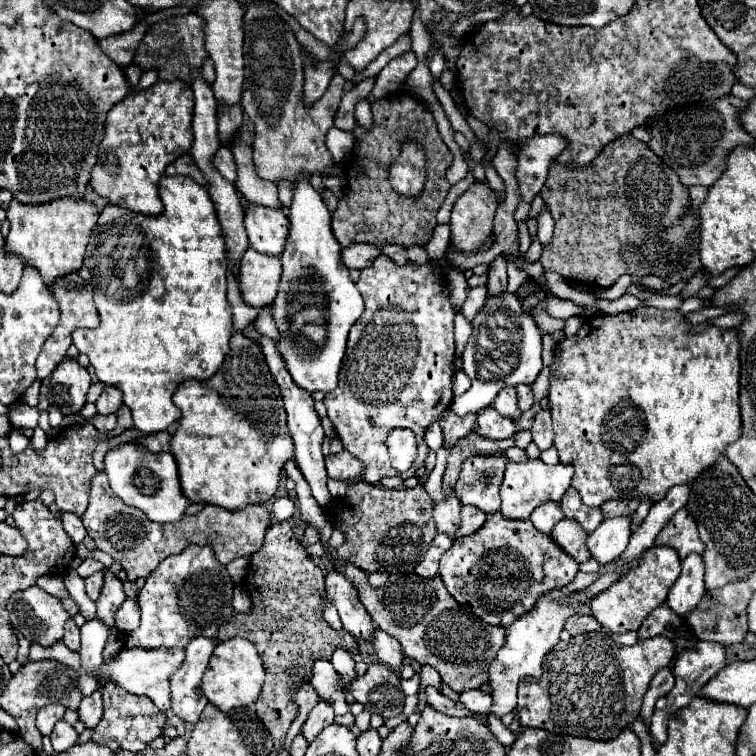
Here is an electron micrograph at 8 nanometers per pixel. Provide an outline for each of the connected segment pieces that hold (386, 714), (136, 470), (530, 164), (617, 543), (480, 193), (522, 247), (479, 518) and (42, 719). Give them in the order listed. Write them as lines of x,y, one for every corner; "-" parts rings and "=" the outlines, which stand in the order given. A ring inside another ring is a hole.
383,662
369,664
367,672
353,678
347,688
371,714
379,714
387,720
403,712
405,694
399,686
399,676
=
129,442
129,444
119,444
117,448
109,450
105,454
105,474
109,476
109,484
113,492
125,502
131,504
147,514
149,520
167,524
167,522
177,522
185,516
187,506
191,506
191,500
181,490
179,484
179,468
171,452
147,452
145,446
=
557,134
533,136
517,148
517,180
523,200
531,202
533,196
541,190
541,184
547,180
549,164
559,156
559,150
565,148
565,140
=
631,514
607,518
603,520
603,524
599,524
599,528
593,534
589,534
587,548
591,550
591,556
599,564
615,560
627,548
631,536
631,522
633,522
=
475,180
465,194
461,194
451,212
451,242
461,252
477,250
493,228
497,210
497,194
483,180
=
519,222
518,226
518,237
520,241
519,245
519,256
522,256
522,253
526,253
531,244
531,238
528,232
528,226
526,222
=
463,506
463,508
461,508
461,524
459,524
459,528
457,528
455,536
469,536
471,532
479,530
479,528
483,526
485,518
487,518
487,514
479,512
477,508
=
49,704
43,706
37,714
37,728
41,730
41,734
51,734
53,726
63,718
65,708
61,704

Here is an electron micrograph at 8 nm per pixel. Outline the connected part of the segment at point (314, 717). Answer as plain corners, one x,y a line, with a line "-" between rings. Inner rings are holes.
319,698
319,702
315,704
315,708
309,712
305,724
303,724
303,734
307,738
307,742
315,740
317,734
327,726
327,724
333,724
333,706
329,700
325,698

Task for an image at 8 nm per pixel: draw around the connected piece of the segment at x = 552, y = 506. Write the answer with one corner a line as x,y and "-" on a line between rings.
559,502
539,504
539,506
531,512
531,516
529,516
529,520
535,524
535,528
541,530
541,532
545,532
545,534
549,534
551,528
553,528
561,518
563,518
563,512
561,512

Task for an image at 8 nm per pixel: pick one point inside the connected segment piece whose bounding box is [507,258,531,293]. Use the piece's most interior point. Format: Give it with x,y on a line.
516,277

